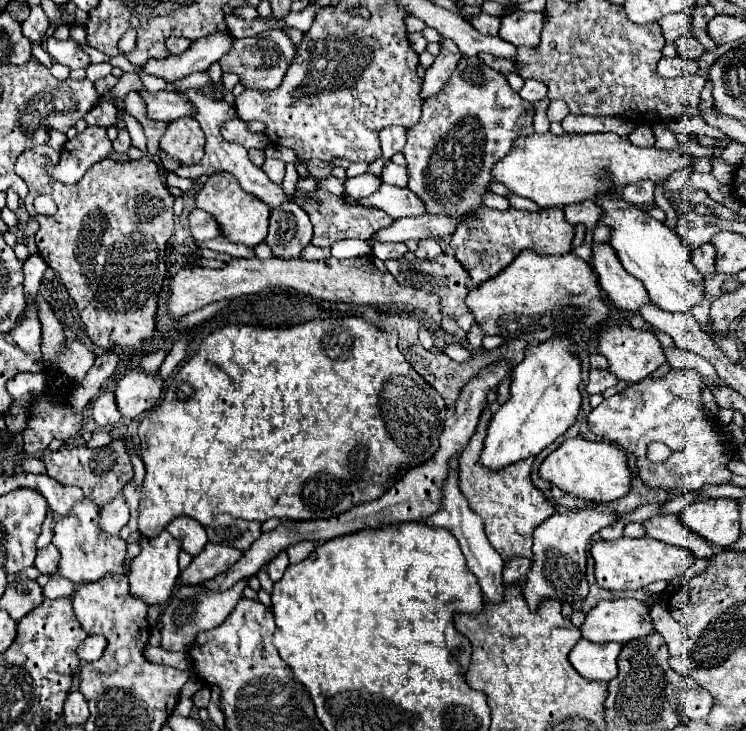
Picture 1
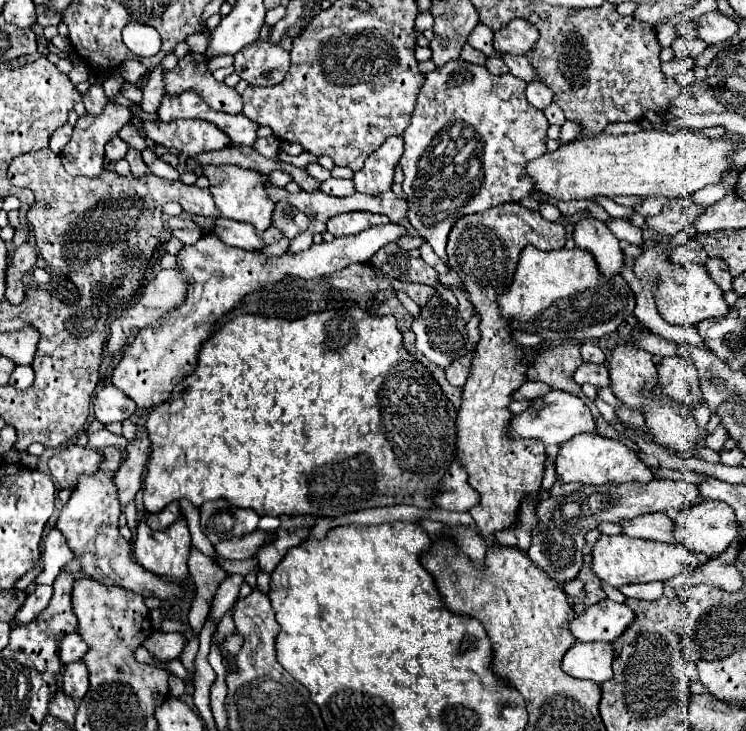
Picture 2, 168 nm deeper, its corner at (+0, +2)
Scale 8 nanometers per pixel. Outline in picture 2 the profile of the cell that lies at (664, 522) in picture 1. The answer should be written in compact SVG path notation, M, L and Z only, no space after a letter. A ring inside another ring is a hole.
M665 512L643 514L629 522L621 522L621 526L625 534L631 538L645 538L645 540L669 542L669 544L679 542L675 536L675 522Z

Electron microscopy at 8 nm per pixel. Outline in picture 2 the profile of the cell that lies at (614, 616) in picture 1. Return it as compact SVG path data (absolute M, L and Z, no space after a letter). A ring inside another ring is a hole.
M607 598L589 606L581 616L577 616L569 624L569 630L579 642L597 642L597 640L613 642L633 622L635 612L627 604L617 604Z

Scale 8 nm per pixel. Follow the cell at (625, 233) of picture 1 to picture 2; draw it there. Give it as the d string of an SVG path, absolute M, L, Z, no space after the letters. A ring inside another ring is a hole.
M649 240L641 244L641 254L633 260L633 270L641 280L651 280L655 284L653 300L657 304L659 314L671 324L695 326L705 318L727 314L729 306L723 300L723 290L709 278L705 266L691 264L691 266L675 266L669 258L661 240Z

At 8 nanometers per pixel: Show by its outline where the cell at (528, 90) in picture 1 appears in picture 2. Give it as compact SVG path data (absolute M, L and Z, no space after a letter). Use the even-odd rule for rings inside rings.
M535 80L533 82L527 82L525 94L527 94L527 100L535 108L539 108L539 110L543 110L545 106L549 106L551 104L551 98L553 98L551 90L547 90L547 86L543 82L535 82Z

